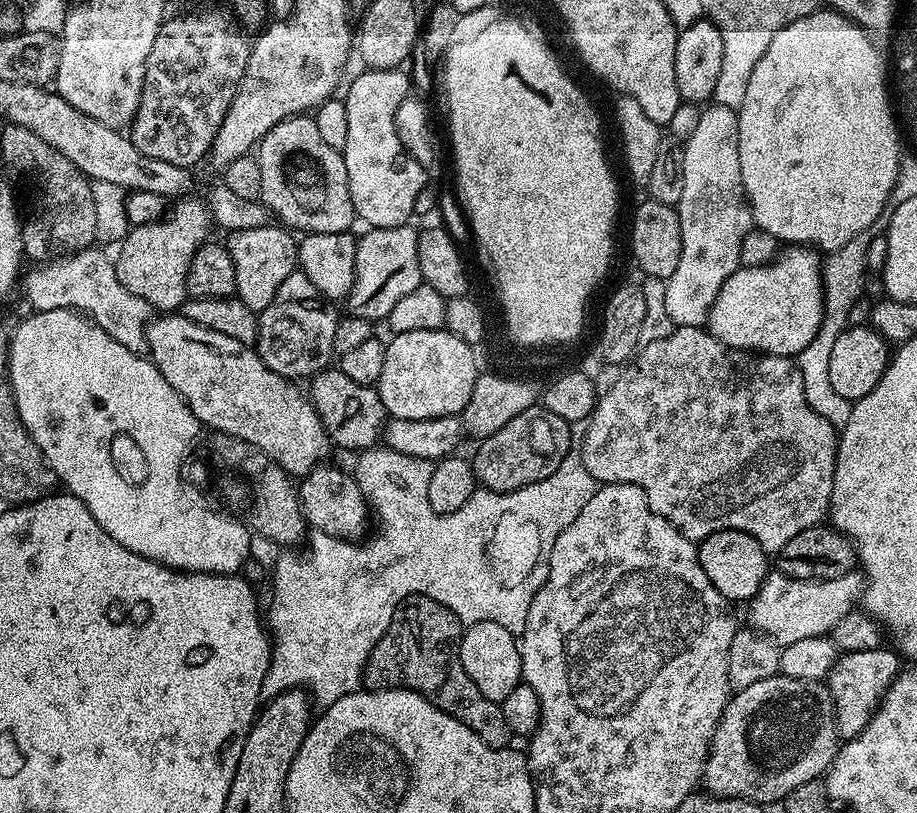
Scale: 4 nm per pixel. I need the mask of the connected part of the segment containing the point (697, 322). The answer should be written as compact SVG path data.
M709 103L701 111L694 134L683 145L682 198L678 205L682 258L666 282L666 312L673 325L704 328L718 290L741 267L742 238L754 227L742 182L737 109Z

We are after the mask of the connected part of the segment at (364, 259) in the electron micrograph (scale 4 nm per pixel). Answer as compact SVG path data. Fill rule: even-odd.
M399 224L393 228L368 228L365 233L356 242L354 286L346 297L347 311L358 318L384 322L395 304L422 283L418 266L418 232L408 224Z

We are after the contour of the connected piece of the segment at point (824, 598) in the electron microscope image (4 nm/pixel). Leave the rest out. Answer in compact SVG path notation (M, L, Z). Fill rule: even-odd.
M778 570L769 571L767 578L764 579L764 585L758 590L758 594L747 605L748 616L750 619L751 627L755 628L758 632L763 632L765 636L772 637L777 644L783 646L790 642L799 642L802 638L814 638L815 636L827 636L831 633L834 626L838 626L838 622L842 622L842 618L846 618L846 614L853 611L857 607L858 601L861 599L864 585L866 583L865 577L861 575L859 571L853 570L845 574L845 576L839 576L838 578L830 578L829 580L799 580L798 578L790 578L784 576Z

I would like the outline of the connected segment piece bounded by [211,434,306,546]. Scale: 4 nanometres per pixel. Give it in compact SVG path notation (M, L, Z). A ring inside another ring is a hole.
M216 434L211 437L212 444L220 451L220 456L232 468L237 468L242 475L248 476L252 483L252 508L248 516L254 521L256 532L264 535L266 539L273 540L280 546L296 546L305 539L306 521L304 512L300 509L300 494L293 477L278 466L258 446L246 442L242 438L234 438L223 434Z

